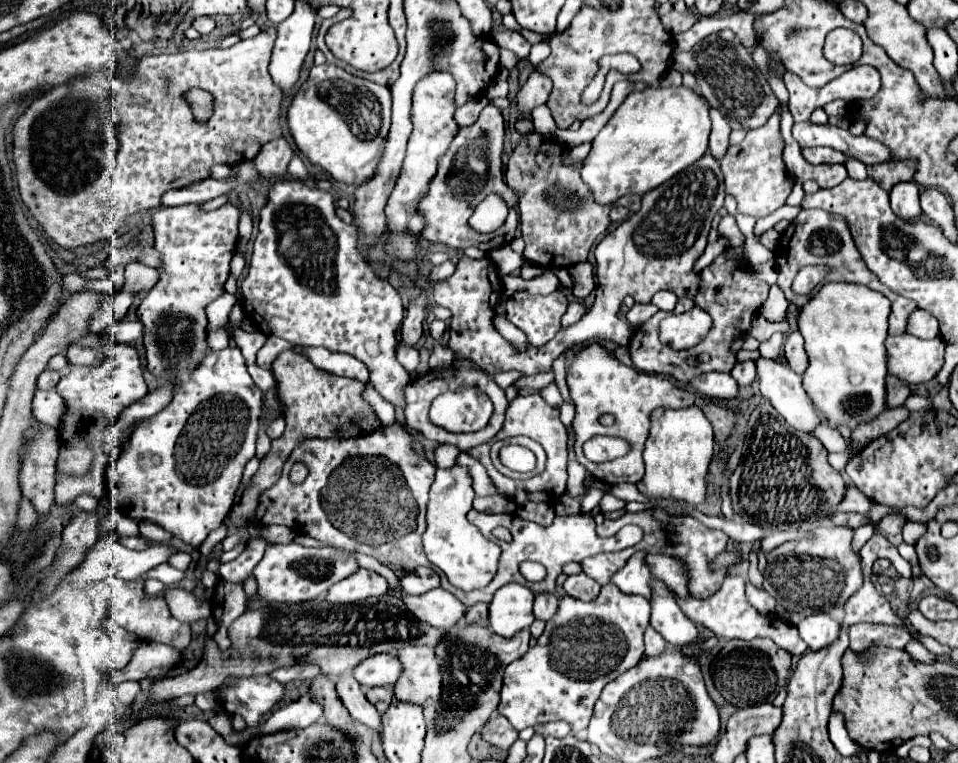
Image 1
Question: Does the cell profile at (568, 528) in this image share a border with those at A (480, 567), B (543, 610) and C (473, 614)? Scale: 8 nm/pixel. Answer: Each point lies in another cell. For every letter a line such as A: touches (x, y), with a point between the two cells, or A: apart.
A: touches (498, 560)
B: touches (543, 592)
C: touches (477, 603)

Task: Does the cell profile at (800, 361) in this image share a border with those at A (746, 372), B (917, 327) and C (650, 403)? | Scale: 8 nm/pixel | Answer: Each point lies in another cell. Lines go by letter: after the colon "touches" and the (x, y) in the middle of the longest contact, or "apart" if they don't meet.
A: apart
B: apart
C: apart

